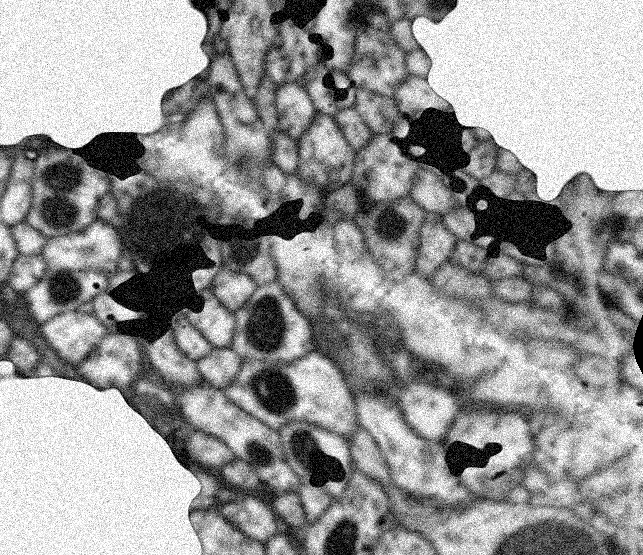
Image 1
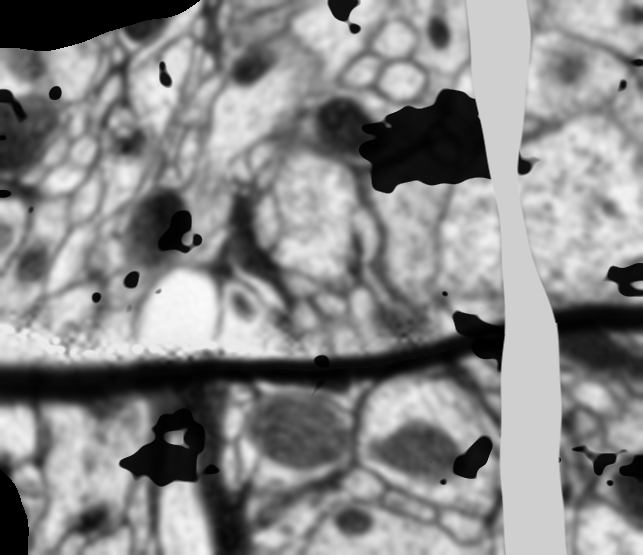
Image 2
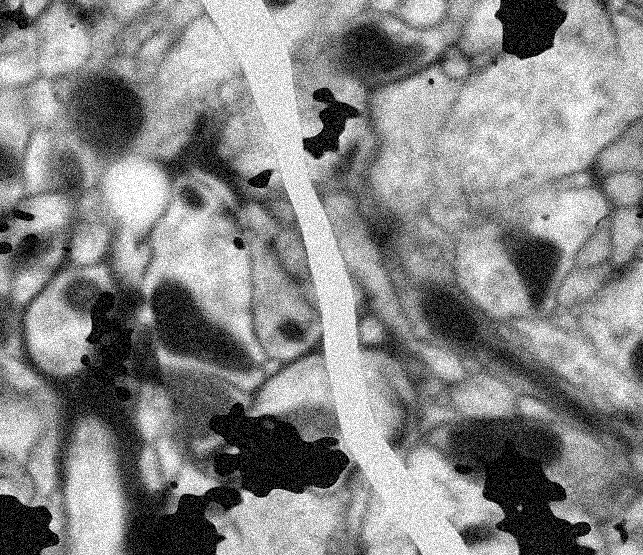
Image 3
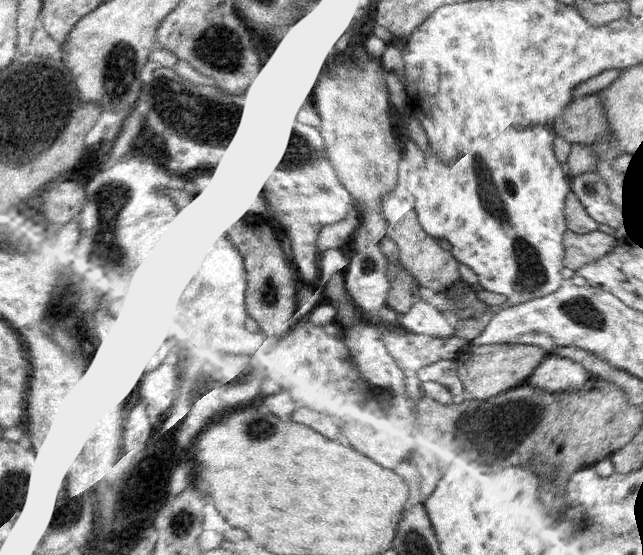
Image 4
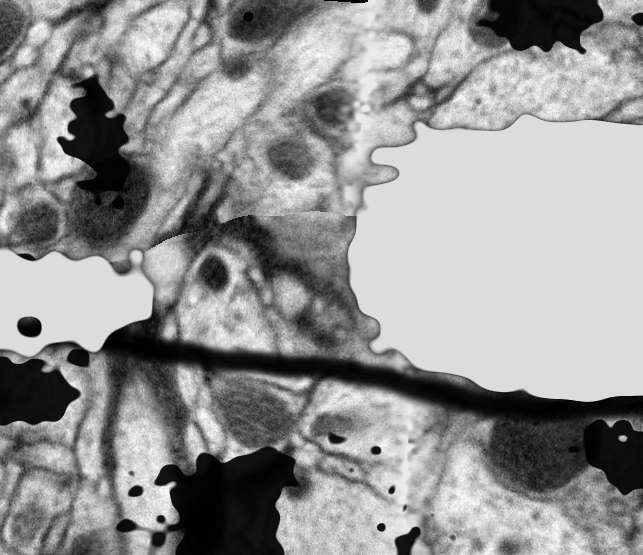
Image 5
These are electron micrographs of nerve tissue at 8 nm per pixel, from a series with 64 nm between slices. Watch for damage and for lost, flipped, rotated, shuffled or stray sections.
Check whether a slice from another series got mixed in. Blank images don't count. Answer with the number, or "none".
1

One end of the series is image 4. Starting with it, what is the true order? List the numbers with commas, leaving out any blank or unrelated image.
4, 5, 3, 2

